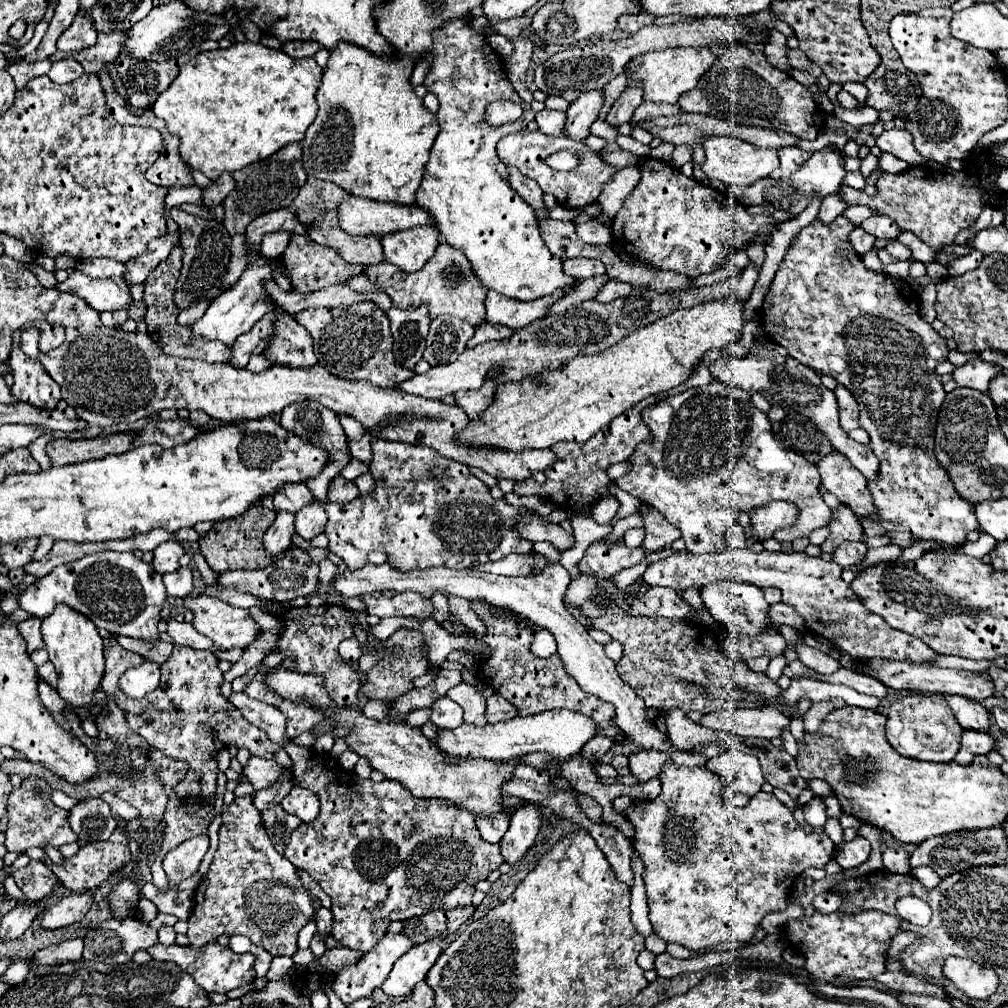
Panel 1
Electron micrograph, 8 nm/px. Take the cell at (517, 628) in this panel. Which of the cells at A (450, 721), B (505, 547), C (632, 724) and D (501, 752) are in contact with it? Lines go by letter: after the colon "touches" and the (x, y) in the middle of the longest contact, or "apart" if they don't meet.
A: apart
B: apart
C: touches (582, 688)
D: touches (566, 709)

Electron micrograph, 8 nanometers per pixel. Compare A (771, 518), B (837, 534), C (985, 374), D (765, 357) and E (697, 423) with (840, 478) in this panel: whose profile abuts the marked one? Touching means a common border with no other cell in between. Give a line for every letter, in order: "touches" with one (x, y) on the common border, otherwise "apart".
A: apart
B: touches (850, 510)
C: apart
D: touches (852, 463)
E: touches (819, 474)

